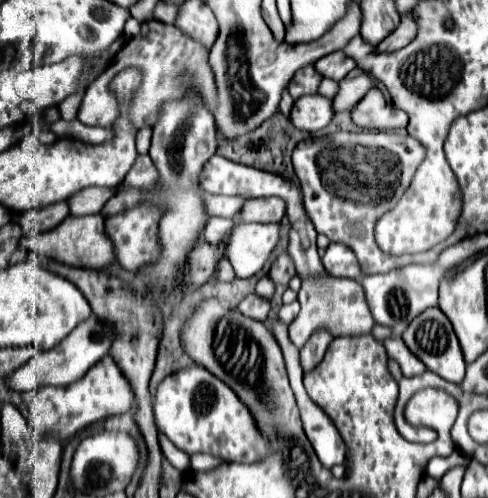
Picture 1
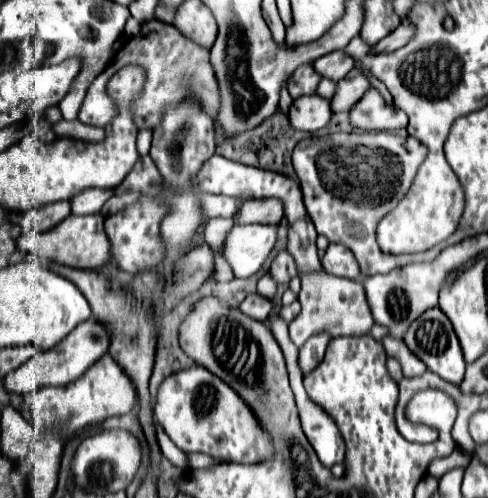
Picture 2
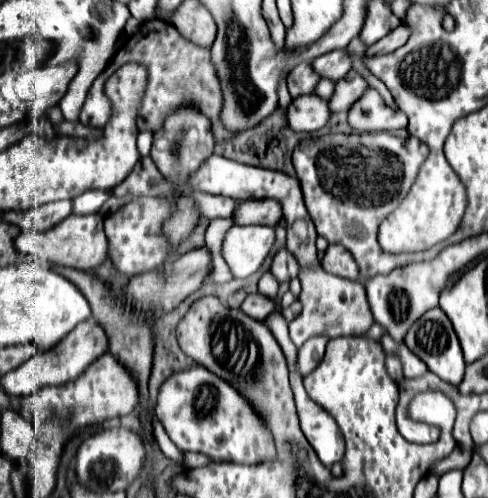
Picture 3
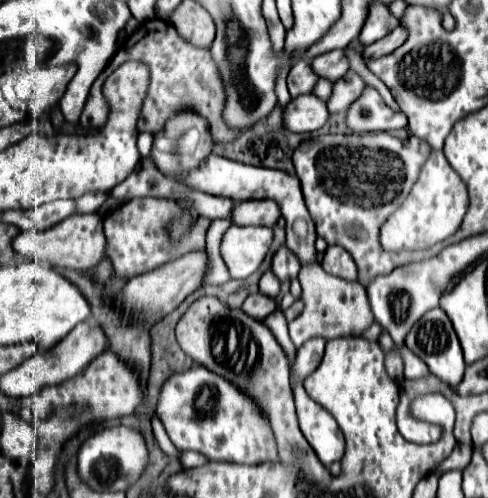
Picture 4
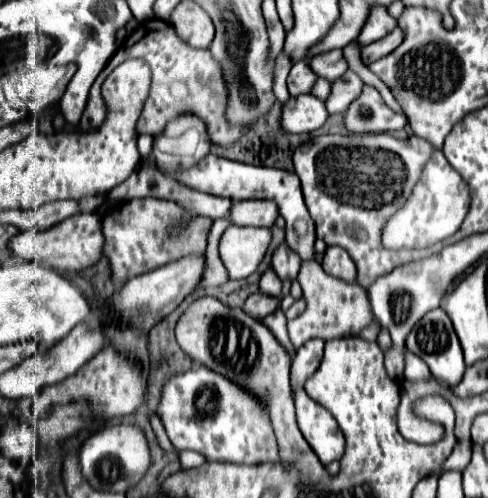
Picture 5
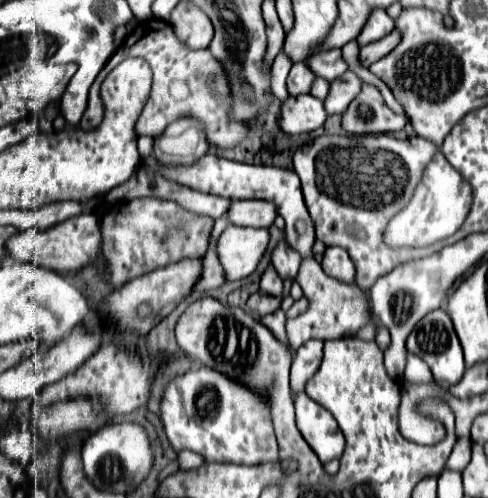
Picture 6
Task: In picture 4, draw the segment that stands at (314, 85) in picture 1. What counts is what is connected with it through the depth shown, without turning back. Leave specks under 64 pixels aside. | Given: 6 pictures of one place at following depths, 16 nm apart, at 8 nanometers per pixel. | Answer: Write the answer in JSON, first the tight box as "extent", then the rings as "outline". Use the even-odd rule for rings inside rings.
{"extent":[288,62,318,98],"outline":[[[298,62],[288,74],[290,96],[296,98],[296,96],[302,96],[302,94],[312,94],[316,80],[318,80],[318,76],[312,70],[312,66],[308,62]]]}

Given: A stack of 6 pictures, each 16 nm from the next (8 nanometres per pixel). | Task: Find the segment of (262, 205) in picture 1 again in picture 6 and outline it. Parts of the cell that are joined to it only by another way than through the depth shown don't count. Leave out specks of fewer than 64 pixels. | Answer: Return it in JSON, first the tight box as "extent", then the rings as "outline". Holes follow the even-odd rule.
{"extent":[228,200,276,228],"outline":[[[236,200],[228,210],[228,222],[236,226],[270,228],[276,216],[276,206],[268,200]]]}

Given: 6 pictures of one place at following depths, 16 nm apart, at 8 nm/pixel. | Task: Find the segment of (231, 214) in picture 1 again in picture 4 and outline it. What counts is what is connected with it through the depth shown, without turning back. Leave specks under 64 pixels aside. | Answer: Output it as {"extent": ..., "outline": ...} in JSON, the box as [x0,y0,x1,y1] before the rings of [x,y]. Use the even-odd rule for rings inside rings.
{"extent":[188,190,234,218],"outline":[[[190,190],[188,198],[194,200],[194,208],[204,214],[206,218],[230,218],[232,208],[234,208],[234,200],[232,198],[222,198],[222,196],[210,196],[210,194],[202,194],[202,192],[194,192]]]}

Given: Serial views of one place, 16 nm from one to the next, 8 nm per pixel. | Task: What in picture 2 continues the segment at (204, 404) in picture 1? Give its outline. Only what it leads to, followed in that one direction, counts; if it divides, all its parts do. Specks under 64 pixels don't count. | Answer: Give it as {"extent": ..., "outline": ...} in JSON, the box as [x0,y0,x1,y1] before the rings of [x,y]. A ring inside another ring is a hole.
{"extent":[154,364,274,464],"outline":[[[198,364],[174,372],[160,384],[154,402],[154,418],[168,438],[186,454],[204,452],[224,462],[254,464],[274,452],[270,436],[260,428],[242,398],[228,384],[218,380],[218,376]]]}

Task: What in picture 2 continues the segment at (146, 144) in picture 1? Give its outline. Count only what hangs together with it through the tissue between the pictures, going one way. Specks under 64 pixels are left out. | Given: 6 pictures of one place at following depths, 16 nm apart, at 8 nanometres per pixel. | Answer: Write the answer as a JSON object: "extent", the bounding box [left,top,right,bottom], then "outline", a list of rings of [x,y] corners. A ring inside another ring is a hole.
{"extent":[136,130,152,154],"outline":[[[140,130],[136,138],[136,147],[140,154],[148,154],[150,150],[150,140],[152,140],[152,132],[150,130]]]}

